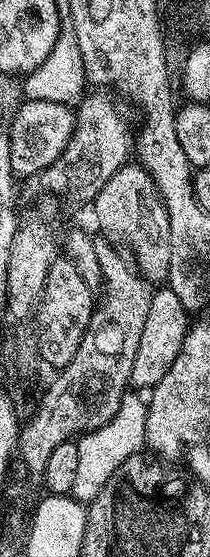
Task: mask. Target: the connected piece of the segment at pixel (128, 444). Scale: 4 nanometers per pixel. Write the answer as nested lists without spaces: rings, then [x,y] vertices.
[[[127,391],[121,399],[120,409],[112,421],[105,423],[94,431],[85,432],[77,440],[79,469],[76,472],[75,484],[71,498],[84,505],[89,504],[100,493],[100,489],[111,479],[112,473],[123,464],[128,457],[139,454],[145,446],[147,425],[147,402],[137,396],[134,391]]]

